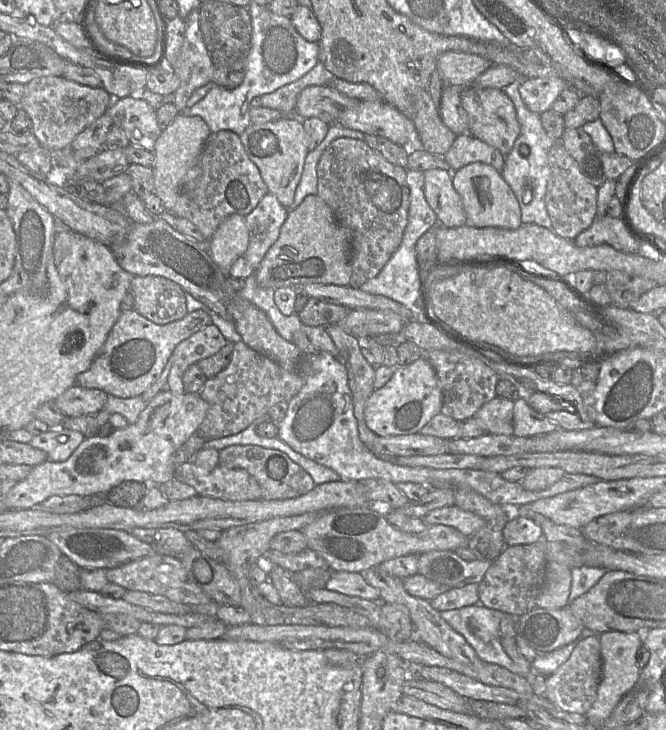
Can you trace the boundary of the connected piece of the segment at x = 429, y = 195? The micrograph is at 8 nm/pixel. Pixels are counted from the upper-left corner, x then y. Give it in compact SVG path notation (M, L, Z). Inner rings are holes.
M434 168L424 171L424 196L436 213L438 224L448 228L466 224L461 198L453 187L452 171Z

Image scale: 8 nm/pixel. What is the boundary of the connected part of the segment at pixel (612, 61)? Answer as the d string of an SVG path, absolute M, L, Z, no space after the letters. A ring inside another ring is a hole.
M574 29L579 38L584 40L584 57L592 64L606 65L608 69L619 65L624 60L623 51L614 43L599 34L589 33L586 30Z

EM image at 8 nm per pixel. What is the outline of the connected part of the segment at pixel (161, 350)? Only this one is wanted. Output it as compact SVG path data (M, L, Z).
M135 309L122 311L89 369L77 375L76 385L100 389L119 398L140 396L159 379L175 347L210 324L210 316L202 310L166 325L155 324Z

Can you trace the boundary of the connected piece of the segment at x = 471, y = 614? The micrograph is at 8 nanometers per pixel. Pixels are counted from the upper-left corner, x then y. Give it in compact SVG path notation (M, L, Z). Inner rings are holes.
M476 604L441 611L440 615L466 639L481 660L517 673L513 660L500 642L500 621L505 613Z

